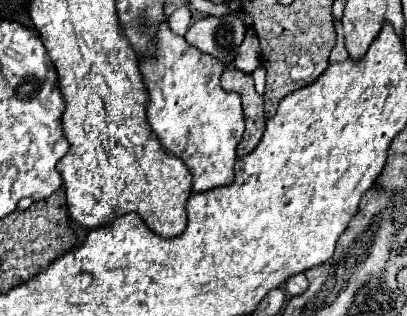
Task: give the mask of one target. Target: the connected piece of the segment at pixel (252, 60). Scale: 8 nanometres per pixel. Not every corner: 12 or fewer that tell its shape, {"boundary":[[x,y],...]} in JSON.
{"boundary":[[249,28],[235,66],[251,74],[259,66],[259,40]]}

